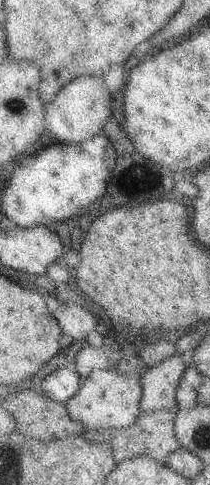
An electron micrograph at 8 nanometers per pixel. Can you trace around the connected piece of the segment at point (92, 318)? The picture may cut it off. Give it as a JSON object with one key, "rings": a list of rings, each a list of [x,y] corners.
{"rings":[[[84,304],[61,306],[54,314],[64,327],[64,333],[71,335],[75,339],[74,341],[83,339],[87,342],[89,335],[99,325],[97,316]]]}

